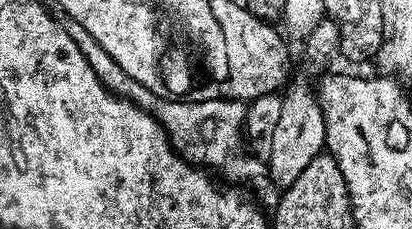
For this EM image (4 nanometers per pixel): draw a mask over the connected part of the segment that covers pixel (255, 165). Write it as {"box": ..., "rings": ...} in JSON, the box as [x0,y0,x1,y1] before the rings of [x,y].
{"box":[64,20,266,185],"rings":[[[66,20],[64,26],[67,35],[75,39],[79,51],[83,51],[95,75],[101,77],[105,87],[112,89],[117,96],[132,101],[139,108],[146,109],[147,112],[153,114],[165,129],[170,145],[186,161],[198,167],[218,165],[233,181],[250,181],[253,185],[266,184],[266,162],[260,156],[250,155],[248,152],[247,154],[241,153],[241,137],[243,141],[243,134],[246,132],[246,102],[236,101],[230,97],[207,99],[206,101],[171,101],[159,98],[151,91],[147,91],[147,87],[135,83],[135,79],[128,77],[119,67],[119,63],[115,63],[115,59],[111,59],[111,55],[107,55],[107,51],[103,51],[103,47],[99,47],[95,39],[91,39],[91,35],[82,25]]]}

